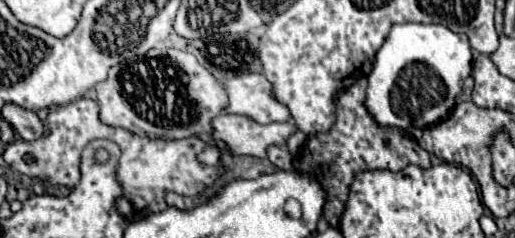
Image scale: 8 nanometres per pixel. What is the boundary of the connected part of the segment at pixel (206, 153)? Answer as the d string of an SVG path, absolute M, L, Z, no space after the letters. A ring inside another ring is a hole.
M219 145L207 147L198 155L198 160L208 166L217 165L221 156L221 148Z

